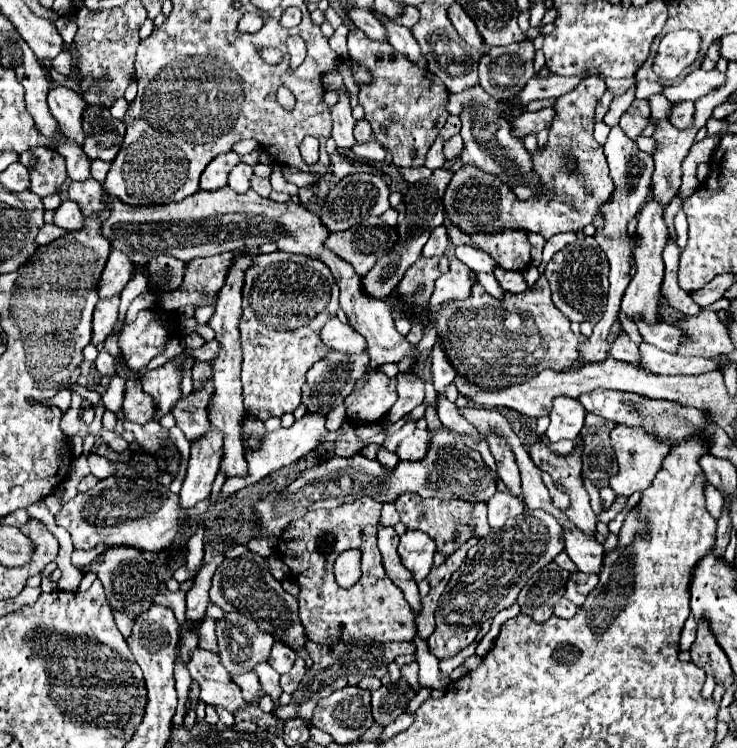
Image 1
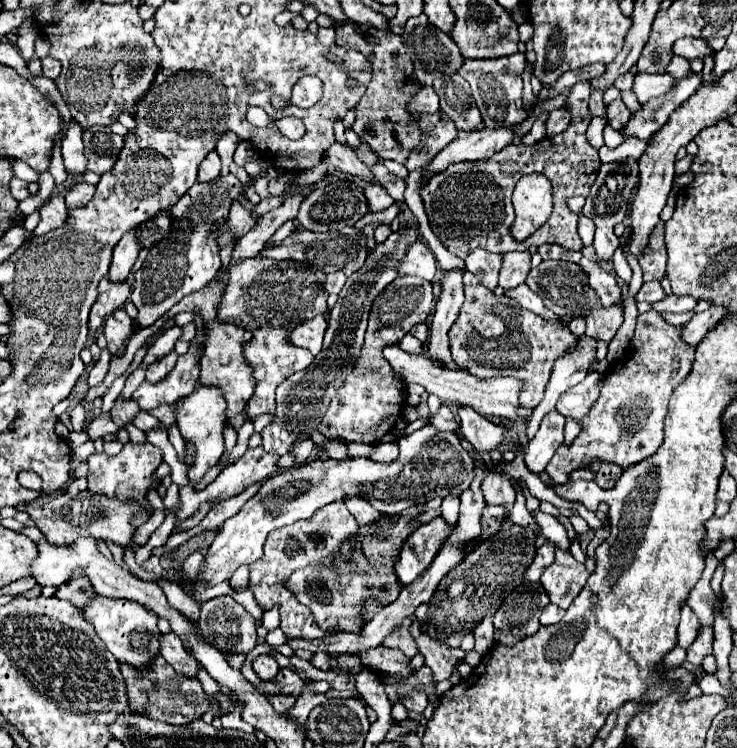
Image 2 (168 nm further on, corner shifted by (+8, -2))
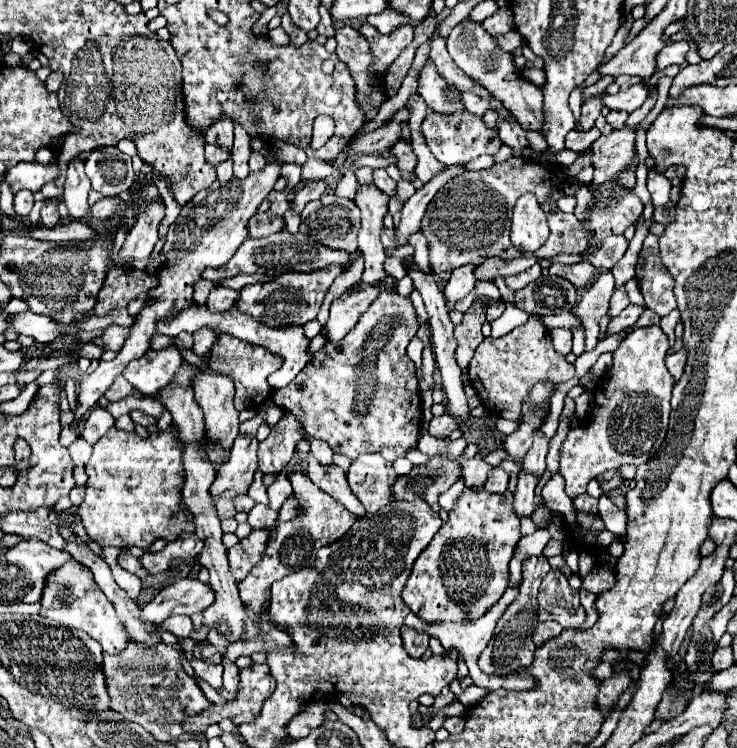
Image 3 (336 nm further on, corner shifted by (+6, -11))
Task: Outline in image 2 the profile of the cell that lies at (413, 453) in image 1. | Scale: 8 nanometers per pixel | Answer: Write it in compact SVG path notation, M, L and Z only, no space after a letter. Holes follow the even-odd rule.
M380 443L370 453L370 459L372 461L380 461L380 463L390 463L396 457L398 457L398 445L396 443Z

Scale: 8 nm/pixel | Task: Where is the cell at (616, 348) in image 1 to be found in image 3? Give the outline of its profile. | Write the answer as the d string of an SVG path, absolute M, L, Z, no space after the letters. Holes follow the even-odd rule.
M618 288L618 290L614 290L614 294L612 294L612 300L610 300L610 308L608 308L608 316L610 318L614 318L614 316L618 316L626 306L628 306L630 302L628 302L628 296L626 296L626 292L624 292L624 288Z

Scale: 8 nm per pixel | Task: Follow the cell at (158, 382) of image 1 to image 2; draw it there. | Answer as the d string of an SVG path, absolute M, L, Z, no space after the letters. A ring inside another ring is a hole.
M170 351L170 353L164 355L160 361L154 361L154 363L146 369L146 381L150 381L150 383L162 381L162 379L172 371L176 359L178 359L178 353L176 353L176 351Z

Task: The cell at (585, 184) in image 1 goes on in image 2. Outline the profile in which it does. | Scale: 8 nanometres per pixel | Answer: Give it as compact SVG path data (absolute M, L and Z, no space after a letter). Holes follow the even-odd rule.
M580 81L572 87L572 93L566 101L572 113L572 121L564 133L546 137L546 141L540 141L532 147L508 145L504 147L504 151L498 151L490 159L450 165L444 173L434 175L430 183L424 185L420 197L426 207L430 227L450 253L464 259L470 251L478 247L492 253L524 251L532 245L540 247L544 243L560 243L560 247L566 247L570 251L580 251L584 247L576 231L578 215L566 207L566 199L572 195L586 197L596 179L596 169L600 167L598 151L586 141L586 129L592 119L592 113L588 109L590 91L592 89L588 81ZM528 173L540 173L548 177L548 181L552 183L554 211L550 219L528 241L516 243L510 237L510 231L506 231L506 211L508 215L512 215L510 189L514 189L518 179Z

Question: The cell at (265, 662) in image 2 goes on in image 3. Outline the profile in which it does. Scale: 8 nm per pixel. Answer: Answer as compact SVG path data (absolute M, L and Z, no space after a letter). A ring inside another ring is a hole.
M252 664L246 670L240 670L240 692L232 702L224 706L212 704L206 712L192 716L186 720L186 730L204 732L208 724L216 724L224 718L230 718L234 724L244 724L258 716L266 696L270 696L276 688L276 680L270 674L266 664Z

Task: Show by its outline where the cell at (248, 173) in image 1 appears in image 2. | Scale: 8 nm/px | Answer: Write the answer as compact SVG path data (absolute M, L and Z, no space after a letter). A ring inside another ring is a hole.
M232 133L220 135L220 141L216 143L216 151L218 151L220 159L222 159L222 173L224 175L228 175L228 167L232 163L232 155L234 155L238 143L240 143L240 139L236 135L232 135Z

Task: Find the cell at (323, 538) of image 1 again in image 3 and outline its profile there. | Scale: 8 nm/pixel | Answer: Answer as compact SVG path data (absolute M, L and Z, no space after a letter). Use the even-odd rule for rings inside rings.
M298 468L296 472L288 474L288 478L294 486L296 496L302 496L302 500L306 500L306 516L302 516L302 520L294 520L290 524L280 524L274 530L262 560L252 568L252 572L246 576L246 580L238 582L240 598L248 606L250 614L252 616L268 616L270 626L276 626L276 622L272 622L272 616L270 616L270 610L268 610L272 582L280 580L280 574L290 574L290 572L296 572L298 568L306 566L308 564L308 552L318 552L318 548L342 538L352 528L352 524L358 520L352 512L348 512L332 496L328 496L316 484L312 484L304 468Z

